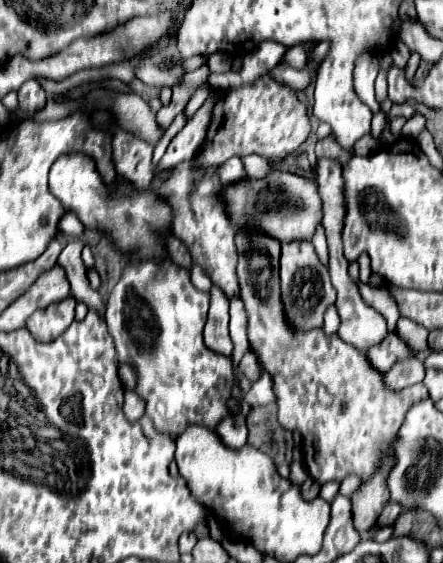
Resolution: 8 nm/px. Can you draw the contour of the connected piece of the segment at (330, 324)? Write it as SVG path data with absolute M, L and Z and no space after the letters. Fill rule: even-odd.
M332 305L330 309L328 309L328 313L324 315L324 333L326 335L334 335L336 331L338 331L338 311L336 311L336 307Z

